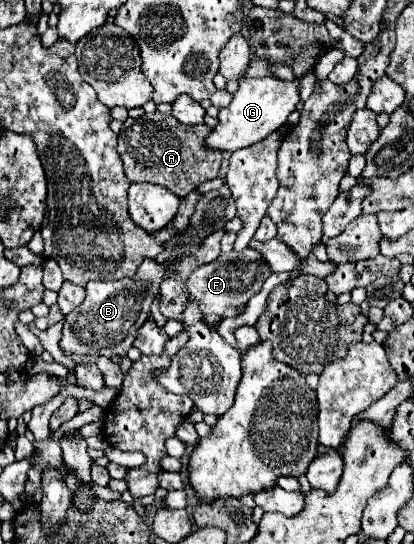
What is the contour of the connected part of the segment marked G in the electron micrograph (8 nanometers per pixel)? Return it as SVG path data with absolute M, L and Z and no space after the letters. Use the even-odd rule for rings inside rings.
M262 77L262 79L242 79L238 91L232 95L232 101L228 107L220 109L218 113L218 125L212 127L210 135L206 137L206 149L216 151L236 151L242 147L250 147L258 141L262 141L272 131L280 129L288 115L298 105L298 85L296 81L280 81L274 77Z

